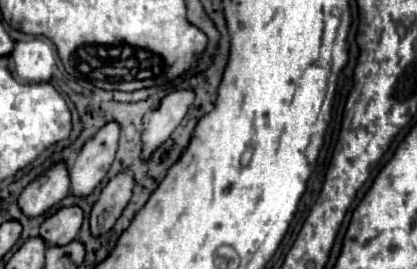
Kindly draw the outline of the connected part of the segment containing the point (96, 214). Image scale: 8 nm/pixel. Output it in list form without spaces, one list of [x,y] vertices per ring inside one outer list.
[[[120,173],[108,181],[102,189],[100,199],[94,203],[90,211],[90,233],[92,237],[100,237],[114,227],[118,217],[122,215],[124,207],[130,201],[134,187],[134,179],[126,173]]]

